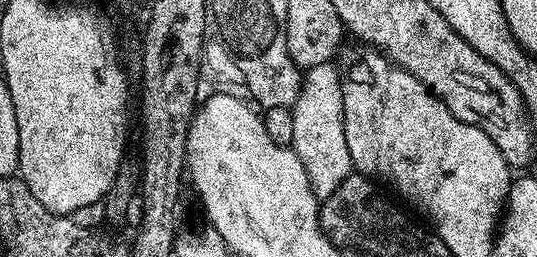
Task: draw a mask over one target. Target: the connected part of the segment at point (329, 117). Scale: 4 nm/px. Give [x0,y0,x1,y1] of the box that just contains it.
[291,62,354,200]

